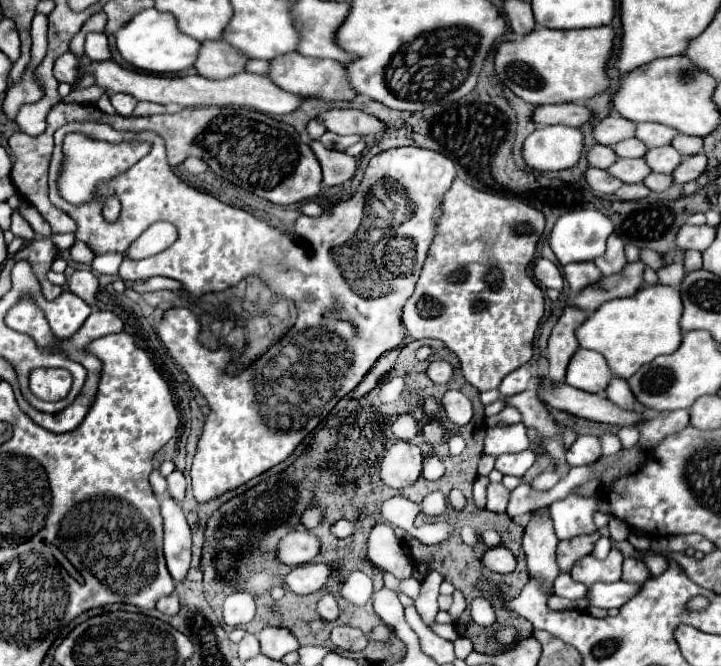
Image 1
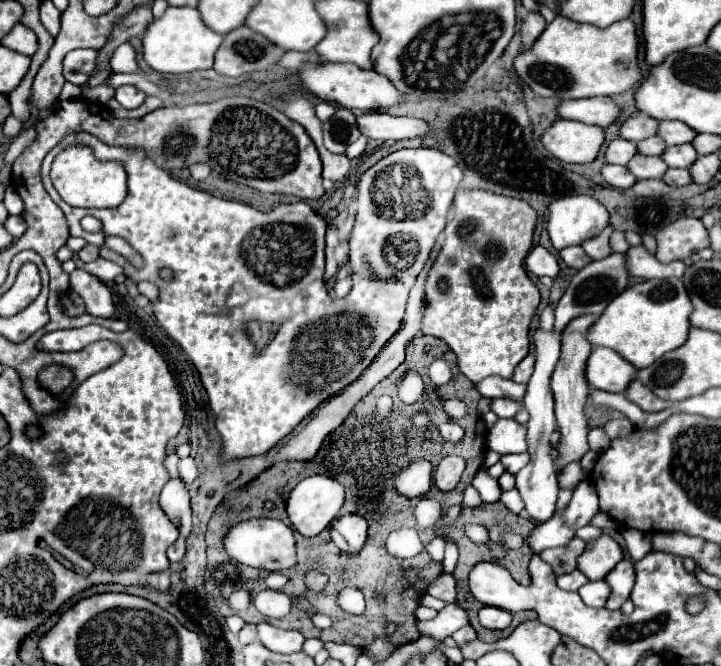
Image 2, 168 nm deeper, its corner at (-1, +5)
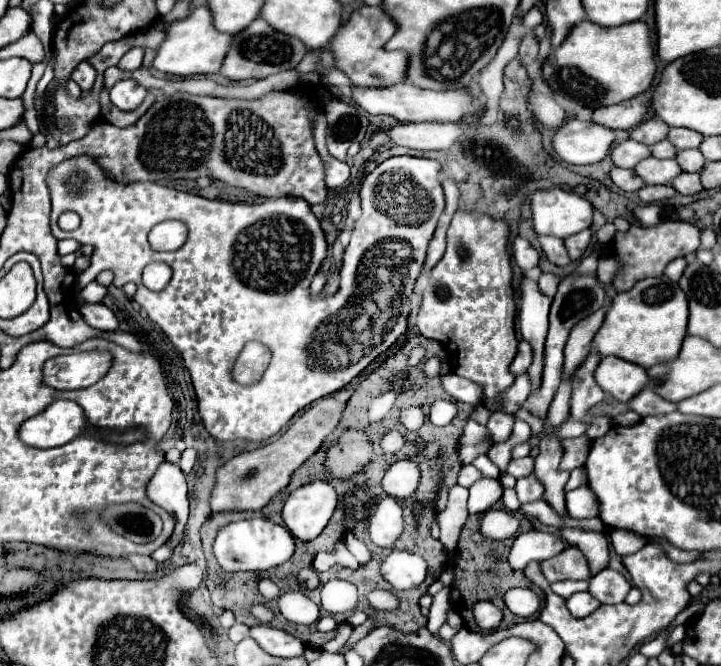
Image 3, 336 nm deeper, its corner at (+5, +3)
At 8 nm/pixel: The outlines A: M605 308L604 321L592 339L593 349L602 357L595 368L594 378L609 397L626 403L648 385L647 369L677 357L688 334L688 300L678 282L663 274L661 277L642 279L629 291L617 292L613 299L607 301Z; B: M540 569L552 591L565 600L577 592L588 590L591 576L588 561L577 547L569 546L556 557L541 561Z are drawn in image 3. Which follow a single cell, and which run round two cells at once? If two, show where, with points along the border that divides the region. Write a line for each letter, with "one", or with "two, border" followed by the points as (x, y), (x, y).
A: two, border (602, 358), (605, 355), (612, 354), (639, 364), (646, 369)
B: two, border (587, 580), (565, 579), (550, 584)

